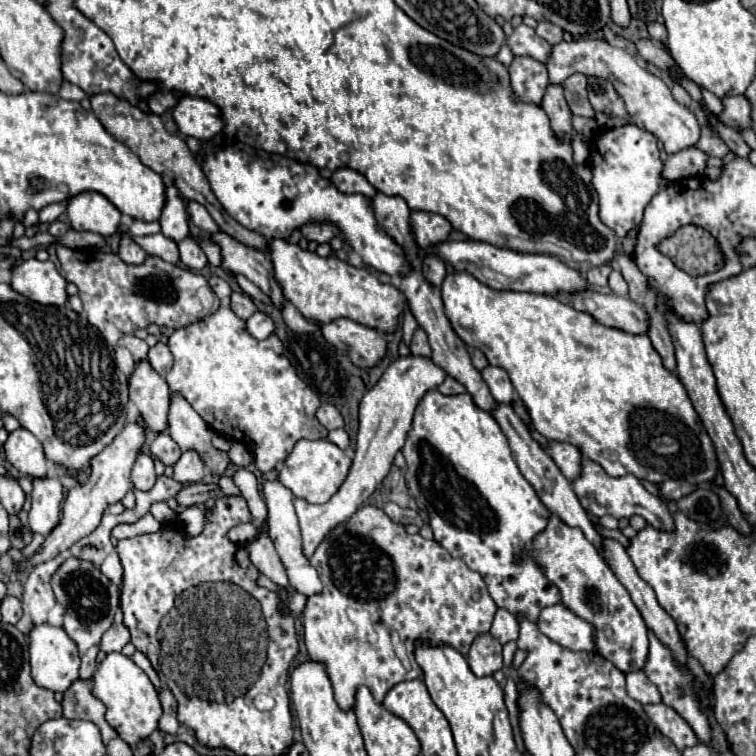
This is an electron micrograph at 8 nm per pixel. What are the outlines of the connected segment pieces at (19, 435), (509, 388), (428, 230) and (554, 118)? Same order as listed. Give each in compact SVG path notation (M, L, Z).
M24 428L8 434L4 444L6 460L24 476L30 478L46 478L48 476L48 460L44 456L42 444L34 434Z
M488 366L482 370L482 378L488 384L488 388L498 404L510 406L514 402L514 386L512 386L506 370L496 368L496 366Z
M412 212L412 226L416 226L416 242L420 242L420 248L442 244L454 232L444 216L428 212Z
M552 84L548 86L544 102L542 102L542 108L550 118L552 132L556 134L556 138L570 142L574 126L572 126L572 112L570 112L568 102L564 98L562 86L552 86Z

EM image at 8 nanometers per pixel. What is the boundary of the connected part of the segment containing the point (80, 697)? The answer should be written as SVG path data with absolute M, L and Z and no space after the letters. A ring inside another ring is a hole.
M76 680L64 692L64 700L62 700L64 716L72 718L72 720L90 720L90 722L94 722L102 732L104 744L108 744L110 740L114 740L118 736L118 732L104 720L104 704L100 700L96 700L90 690L92 690L90 684Z

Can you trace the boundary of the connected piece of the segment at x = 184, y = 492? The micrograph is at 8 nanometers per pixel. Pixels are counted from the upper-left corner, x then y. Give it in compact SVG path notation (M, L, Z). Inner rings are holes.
M198 482L198 484L190 484L186 488L182 488L174 498L178 502L178 506L182 508L188 508L188 506L198 506L198 504L204 504L206 500L210 500L212 496L218 494L218 488L214 484L204 484L204 482Z

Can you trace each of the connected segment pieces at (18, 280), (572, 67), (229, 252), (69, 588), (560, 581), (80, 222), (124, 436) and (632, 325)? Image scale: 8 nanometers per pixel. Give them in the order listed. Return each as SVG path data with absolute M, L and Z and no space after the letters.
M36 258L24 260L20 266L12 270L10 284L16 292L38 304L64 306L68 302L66 294L68 282L60 276L60 272L50 260L46 262L40 262Z
M604 40L560 42L560 44L552 46L552 52L546 60L546 68L548 68L552 84L562 84L568 76L572 76L576 72L580 72L584 76L592 74L592 76L610 80L614 84L616 92L624 98L630 120L636 126L646 128L648 132L656 134L656 138L664 144L664 150L668 154L696 146L696 142L700 138L700 124L698 124L694 112L688 106L676 102L674 96L670 94L670 88L660 78L652 76L646 68L642 68L638 64L638 60L622 48L614 48Z
M224 232L214 234L212 240L218 242L222 248L222 258L224 258L222 268L224 270L230 270L234 274L244 274L272 300L272 304L278 310L284 308L286 298L284 298L284 292L278 280L274 278L272 260L268 258L268 254L260 254L258 250L252 250L250 246L244 246L236 242L234 238L228 238L228 234Z
M82 560L64 562L64 566L60 566L60 570L56 570L56 574L52 576L52 590L58 604L66 606L64 630L76 642L82 658L80 680L92 680L96 670L96 654L100 648L100 638L112 626L116 612L120 608L118 592L114 584L106 576L102 576L98 566Z
M552 514L546 530L534 538L532 556L560 588L564 606L596 626L596 652L626 674L644 670L650 646L648 628L628 590L624 590L606 560L584 538L582 530L572 530L556 514Z
M82 192L70 198L66 212L74 230L88 230L108 238L120 228L122 214L108 198L98 192Z
M128 422L124 426L124 430L98 454L90 460L90 468L88 468L88 474L86 474L86 482L74 486L66 500L64 500L64 506L62 506L62 520L60 524L52 530L50 536L46 536L46 542L44 546L30 558L28 564L36 566L44 560L50 560L54 558L56 554L68 550L74 542L78 542L80 538L88 536L90 532L94 532L102 520L102 514L104 510L114 504L114 502L120 502L126 492L132 488L132 480L130 480L130 470L134 466L134 460L136 460L136 454L140 452L144 444L144 428L136 422Z
M598 290L570 294L568 298L576 310L590 314L608 328L616 328L628 334L648 334L650 330L648 312L630 298L604 294Z

